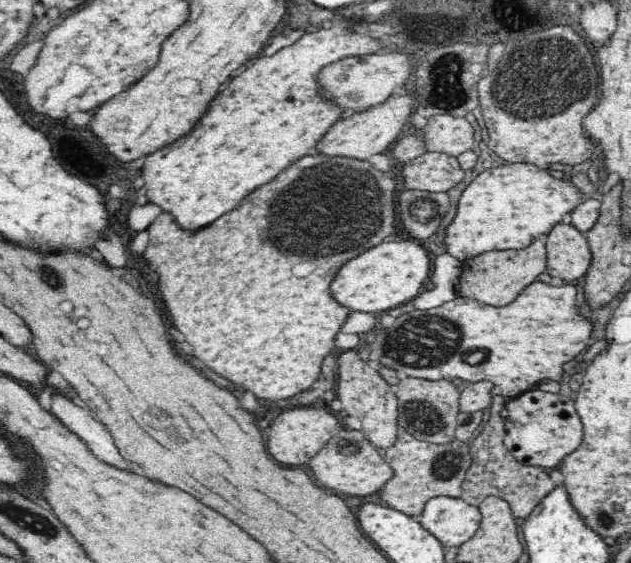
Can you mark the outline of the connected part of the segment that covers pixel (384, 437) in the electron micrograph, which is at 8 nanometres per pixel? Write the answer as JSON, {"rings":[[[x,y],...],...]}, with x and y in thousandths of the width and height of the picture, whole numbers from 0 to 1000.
{"rings":[[[550,622],[534,639],[534,700],[532,709],[542,716],[540,734],[566,741],[572,748],[571,766],[582,773],[588,790],[604,801],[628,785],[631,771],[631,709],[624,691],[599,661],[597,654],[569,632],[566,622]]]}

